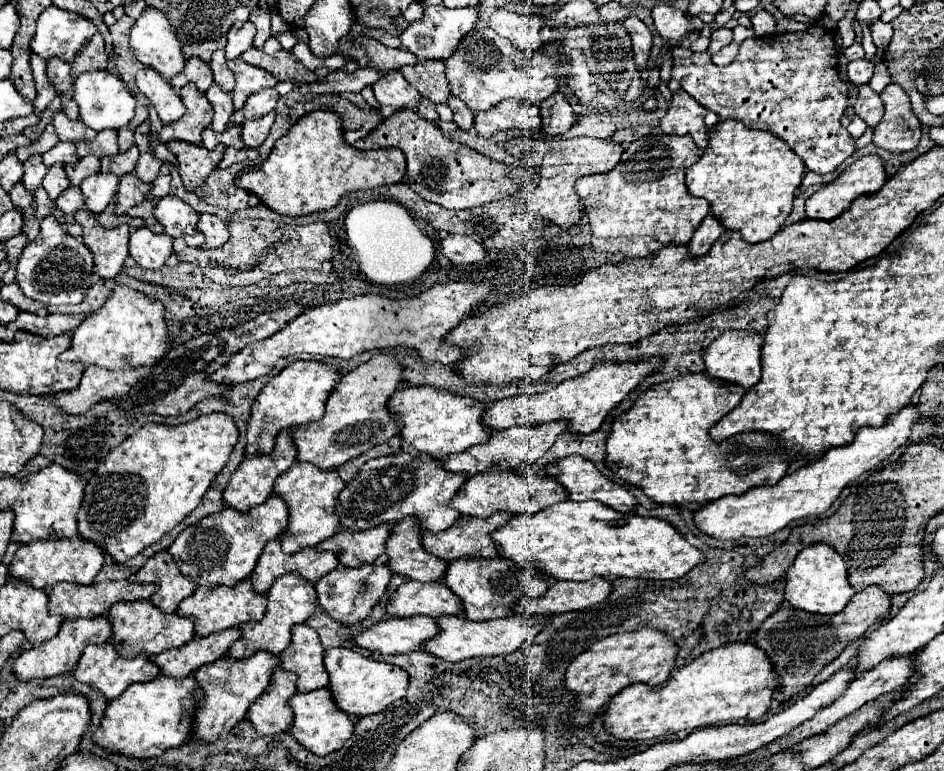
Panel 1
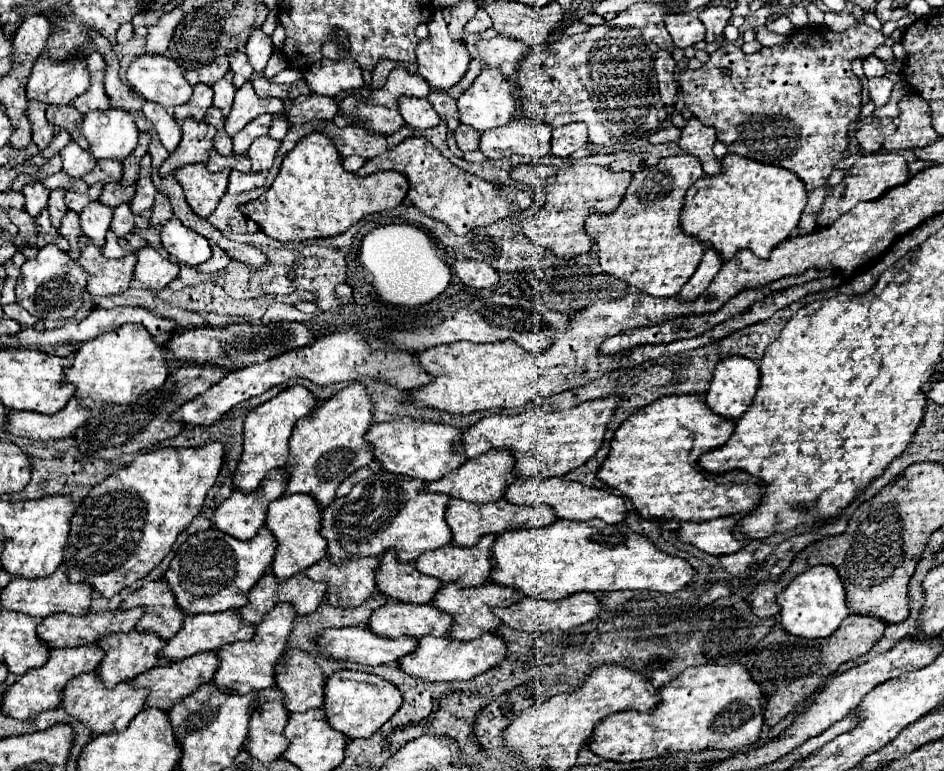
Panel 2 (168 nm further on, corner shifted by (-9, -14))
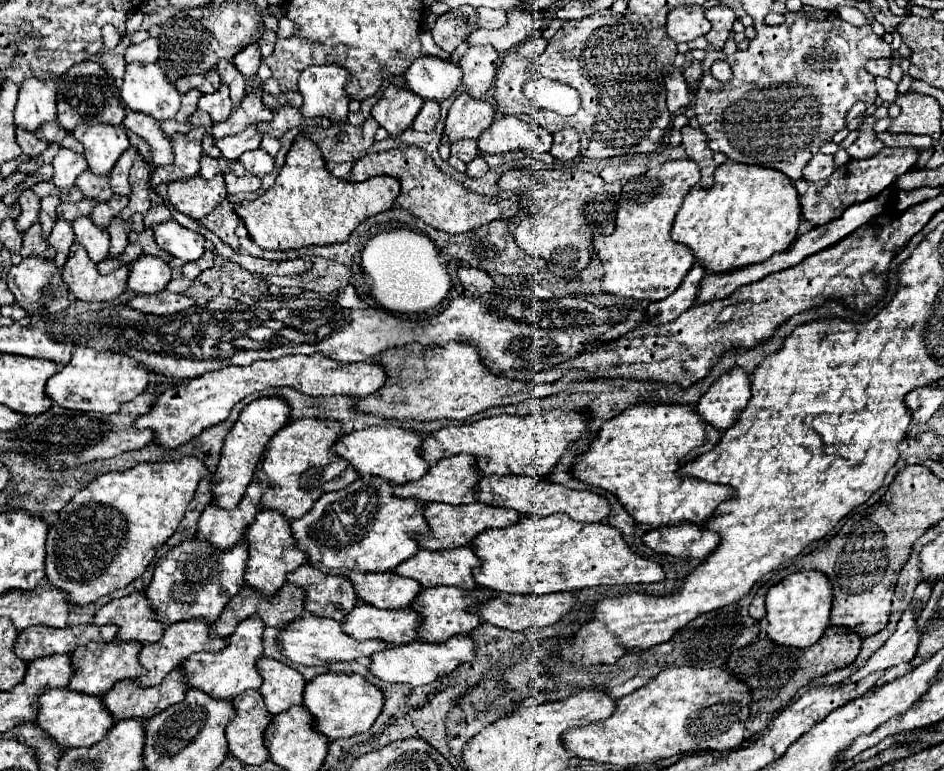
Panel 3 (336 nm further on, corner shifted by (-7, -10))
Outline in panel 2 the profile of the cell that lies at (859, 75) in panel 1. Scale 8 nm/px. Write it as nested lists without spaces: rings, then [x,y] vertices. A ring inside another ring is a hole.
[[[876,76],[876,78],[868,80],[870,100],[876,104],[876,108],[880,108],[880,106],[884,106],[888,102],[892,86],[894,86],[894,82],[890,78],[886,78],[886,76]]]

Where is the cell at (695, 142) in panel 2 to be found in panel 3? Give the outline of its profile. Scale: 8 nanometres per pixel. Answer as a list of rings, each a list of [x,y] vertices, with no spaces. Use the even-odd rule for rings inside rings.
[[[684,126],[680,132],[682,132],[682,148],[686,150],[688,158],[698,164],[698,168],[702,172],[700,186],[710,188],[714,184],[716,164],[714,164],[714,152],[708,148],[706,134],[692,126]]]

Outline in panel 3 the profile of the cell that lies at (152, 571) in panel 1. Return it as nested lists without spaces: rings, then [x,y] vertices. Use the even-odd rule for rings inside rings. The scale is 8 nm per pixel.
[[[132,592],[130,596],[110,600],[96,612],[92,624],[94,626],[114,624],[118,626],[116,634],[118,642],[140,642],[140,644],[158,642],[166,628],[166,624],[154,620],[152,606],[144,596],[144,592]]]

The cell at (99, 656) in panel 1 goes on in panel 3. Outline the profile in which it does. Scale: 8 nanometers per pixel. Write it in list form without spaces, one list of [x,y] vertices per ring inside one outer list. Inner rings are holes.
[[[54,688],[46,690],[40,696],[38,702],[38,716],[34,722],[38,728],[44,730],[44,734],[54,740],[60,748],[78,748],[78,746],[94,746],[100,742],[106,732],[114,726],[114,718],[104,708],[102,700],[98,696],[72,692],[66,688]]]

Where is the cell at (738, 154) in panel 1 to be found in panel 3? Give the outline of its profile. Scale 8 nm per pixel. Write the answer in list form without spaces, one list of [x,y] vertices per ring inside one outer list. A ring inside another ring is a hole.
[[[724,162],[716,168],[712,188],[694,188],[676,214],[672,240],[692,250],[694,258],[708,272],[732,272],[760,264],[796,240],[800,226],[800,202],[794,182],[772,168]]]

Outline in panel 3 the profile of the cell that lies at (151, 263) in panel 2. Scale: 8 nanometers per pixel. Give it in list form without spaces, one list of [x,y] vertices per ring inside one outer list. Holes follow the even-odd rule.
[[[144,254],[136,262],[132,262],[128,288],[136,294],[154,294],[164,290],[170,278],[172,278],[172,272],[166,262]]]

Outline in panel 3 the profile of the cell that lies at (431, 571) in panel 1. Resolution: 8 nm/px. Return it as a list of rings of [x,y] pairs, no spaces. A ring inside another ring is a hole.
[[[350,572],[348,580],[364,604],[390,610],[408,608],[422,590],[416,580],[402,578],[396,572]]]

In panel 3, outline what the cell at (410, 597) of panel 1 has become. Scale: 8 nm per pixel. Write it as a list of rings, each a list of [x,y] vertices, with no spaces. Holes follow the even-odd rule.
[[[358,604],[342,622],[342,632],[358,640],[382,640],[392,646],[416,640],[420,616],[412,610],[380,610],[368,604]]]

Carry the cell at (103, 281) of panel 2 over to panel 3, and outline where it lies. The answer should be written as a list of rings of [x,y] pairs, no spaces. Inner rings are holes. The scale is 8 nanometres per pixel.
[[[76,242],[70,248],[62,280],[68,284],[68,292],[76,300],[84,302],[110,302],[126,290],[128,266],[120,266],[108,276],[98,274],[96,264],[86,256],[86,250]]]

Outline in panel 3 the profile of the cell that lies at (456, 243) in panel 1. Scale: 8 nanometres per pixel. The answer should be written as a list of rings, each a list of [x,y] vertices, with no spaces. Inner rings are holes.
[[[460,268],[458,270],[458,278],[460,278],[464,290],[470,292],[472,296],[482,296],[482,294],[494,290],[494,280],[486,272],[482,272],[482,270]]]

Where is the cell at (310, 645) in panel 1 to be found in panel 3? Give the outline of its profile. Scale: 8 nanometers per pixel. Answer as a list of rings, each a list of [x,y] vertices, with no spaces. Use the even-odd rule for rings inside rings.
[[[260,658],[256,668],[264,680],[258,692],[262,694],[270,716],[276,716],[292,706],[302,704],[306,680],[296,670],[272,658]]]

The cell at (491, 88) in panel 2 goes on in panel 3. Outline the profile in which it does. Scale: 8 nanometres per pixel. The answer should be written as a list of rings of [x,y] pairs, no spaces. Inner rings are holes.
[[[460,94],[446,118],[444,136],[450,144],[458,140],[478,140],[480,132],[484,132],[494,122],[494,108],[486,100],[474,100],[468,94]]]

